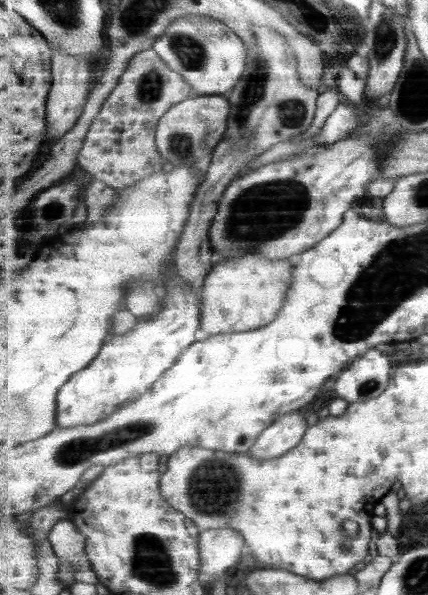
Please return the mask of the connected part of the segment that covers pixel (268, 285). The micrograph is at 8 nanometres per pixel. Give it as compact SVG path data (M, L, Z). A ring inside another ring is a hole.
M249 253L245 257L221 259L201 287L202 323L197 342L223 333L241 333L273 323L285 306L287 291L293 283L293 265L285 259L273 261L263 255Z

